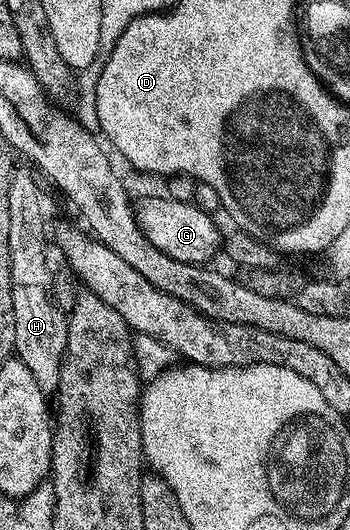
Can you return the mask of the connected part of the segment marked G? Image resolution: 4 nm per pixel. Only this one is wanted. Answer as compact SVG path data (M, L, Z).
M144 200L137 203L134 208L136 220L140 224L141 230L146 234L162 254L174 258L183 264L194 264L204 266L215 252L219 253L222 248L222 232L209 213L196 207L192 202L183 200Z

